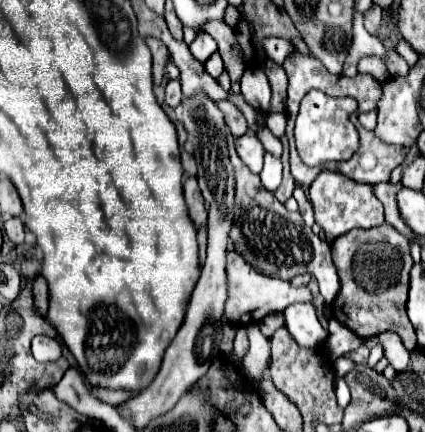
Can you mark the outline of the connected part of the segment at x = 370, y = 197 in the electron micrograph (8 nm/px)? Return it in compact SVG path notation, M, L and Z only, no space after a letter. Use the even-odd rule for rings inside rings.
M323 171L317 177L317 181L311 183L309 199L311 199L313 209L315 209L315 221L325 231L327 241L333 241L339 235L351 231L355 227L369 229L369 227L377 227L377 225L383 223L383 207L375 199L371 185L357 183L357 181L353 181L353 179L349 179L349 177L341 175L341 173Z

